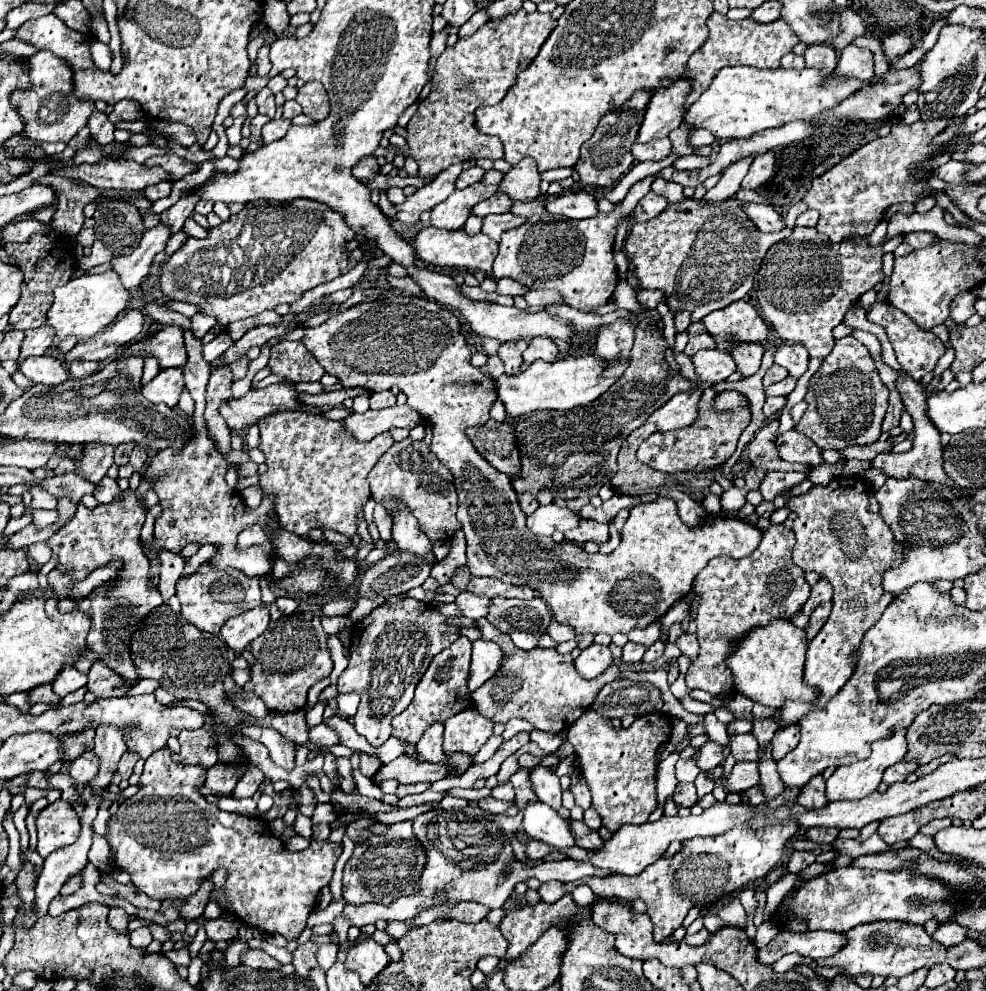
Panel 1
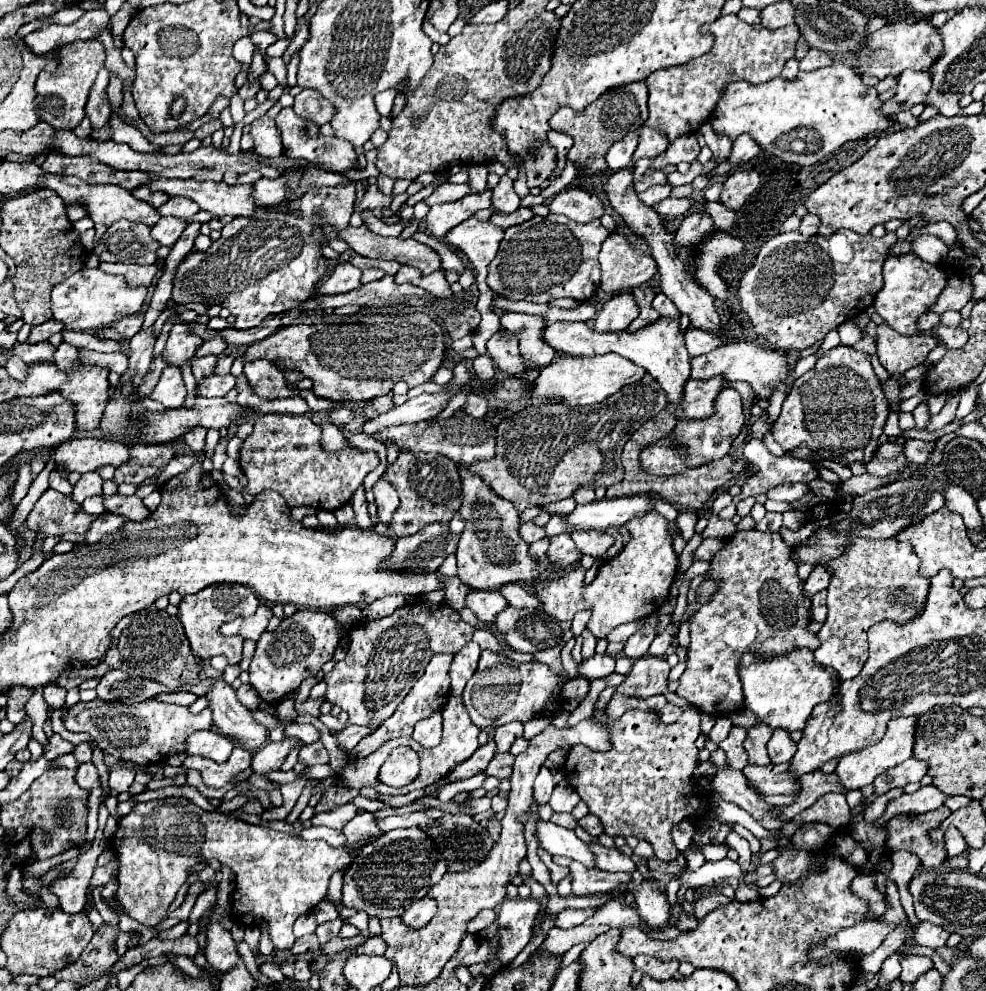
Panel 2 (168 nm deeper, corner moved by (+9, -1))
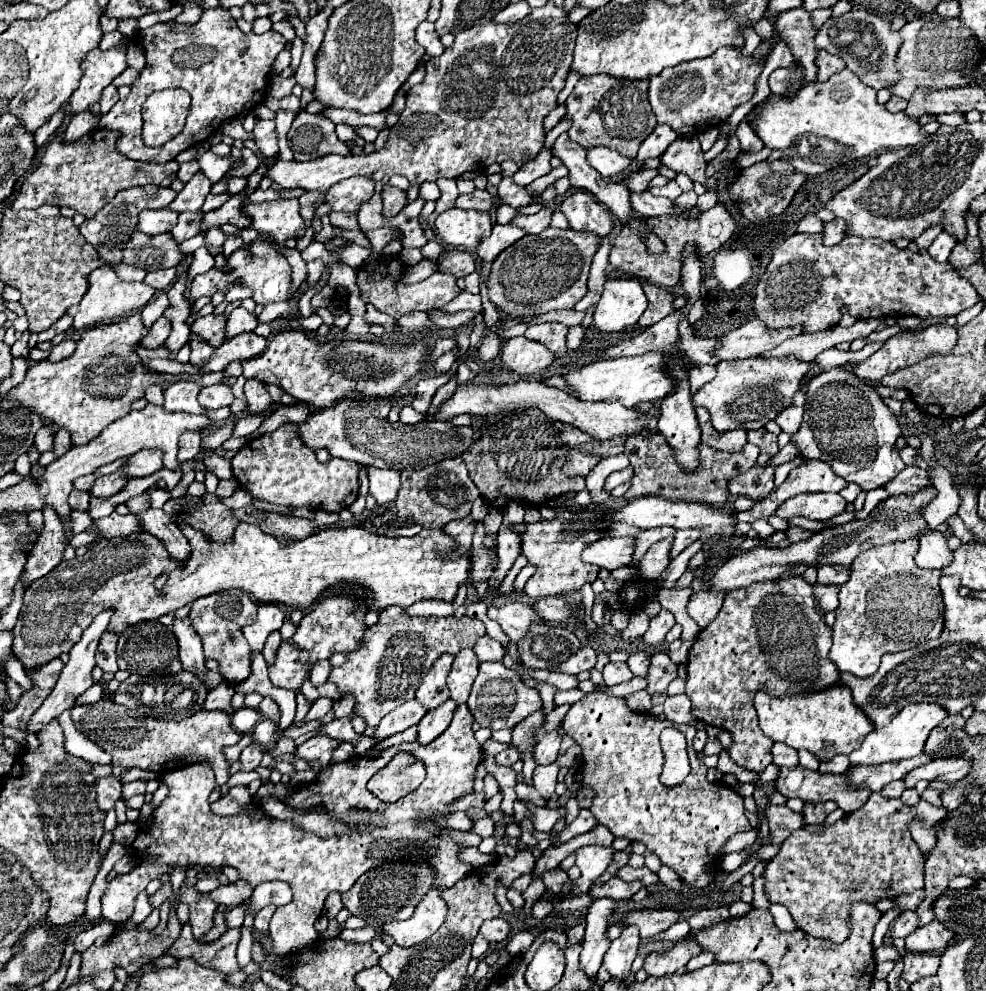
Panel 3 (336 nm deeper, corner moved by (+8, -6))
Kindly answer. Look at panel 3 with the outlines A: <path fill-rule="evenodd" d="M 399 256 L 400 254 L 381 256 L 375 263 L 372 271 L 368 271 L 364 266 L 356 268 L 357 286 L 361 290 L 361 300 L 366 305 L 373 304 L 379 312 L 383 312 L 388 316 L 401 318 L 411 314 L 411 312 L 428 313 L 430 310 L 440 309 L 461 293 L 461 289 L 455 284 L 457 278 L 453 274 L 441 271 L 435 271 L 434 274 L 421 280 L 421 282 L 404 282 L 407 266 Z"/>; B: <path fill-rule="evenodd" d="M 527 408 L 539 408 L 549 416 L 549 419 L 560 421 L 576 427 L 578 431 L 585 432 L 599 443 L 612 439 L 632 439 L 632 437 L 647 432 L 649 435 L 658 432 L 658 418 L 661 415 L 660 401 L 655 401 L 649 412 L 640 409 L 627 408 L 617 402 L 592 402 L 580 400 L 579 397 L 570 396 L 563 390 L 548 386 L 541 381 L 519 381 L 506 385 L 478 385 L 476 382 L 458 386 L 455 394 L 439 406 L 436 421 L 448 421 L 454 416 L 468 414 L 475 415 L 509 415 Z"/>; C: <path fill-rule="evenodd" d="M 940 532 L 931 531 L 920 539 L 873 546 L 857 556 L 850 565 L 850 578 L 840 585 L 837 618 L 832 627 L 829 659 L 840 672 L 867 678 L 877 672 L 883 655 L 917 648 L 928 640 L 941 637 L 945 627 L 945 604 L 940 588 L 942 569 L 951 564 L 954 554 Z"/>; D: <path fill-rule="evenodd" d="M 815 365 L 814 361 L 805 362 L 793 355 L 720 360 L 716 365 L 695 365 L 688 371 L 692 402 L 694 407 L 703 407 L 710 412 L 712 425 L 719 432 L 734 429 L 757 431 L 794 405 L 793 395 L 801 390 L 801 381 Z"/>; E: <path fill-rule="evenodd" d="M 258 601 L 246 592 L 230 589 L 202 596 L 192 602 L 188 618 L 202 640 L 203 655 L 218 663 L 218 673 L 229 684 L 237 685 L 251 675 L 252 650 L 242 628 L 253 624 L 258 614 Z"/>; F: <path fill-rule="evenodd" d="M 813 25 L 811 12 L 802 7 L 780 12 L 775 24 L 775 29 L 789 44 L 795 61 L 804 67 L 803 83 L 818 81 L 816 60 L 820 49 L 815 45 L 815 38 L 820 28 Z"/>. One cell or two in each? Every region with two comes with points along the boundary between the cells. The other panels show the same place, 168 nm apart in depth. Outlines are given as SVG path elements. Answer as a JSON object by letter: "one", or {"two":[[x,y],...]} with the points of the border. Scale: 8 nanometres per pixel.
{"A":"one","B":"one","C":{"two":[[918,539],[919,546],[914,555],[914,560],[921,567],[936,568],[941,571]]},"D":{"two":[[716,365],[714,376],[693,396]]},"E":"one","F":"one"}

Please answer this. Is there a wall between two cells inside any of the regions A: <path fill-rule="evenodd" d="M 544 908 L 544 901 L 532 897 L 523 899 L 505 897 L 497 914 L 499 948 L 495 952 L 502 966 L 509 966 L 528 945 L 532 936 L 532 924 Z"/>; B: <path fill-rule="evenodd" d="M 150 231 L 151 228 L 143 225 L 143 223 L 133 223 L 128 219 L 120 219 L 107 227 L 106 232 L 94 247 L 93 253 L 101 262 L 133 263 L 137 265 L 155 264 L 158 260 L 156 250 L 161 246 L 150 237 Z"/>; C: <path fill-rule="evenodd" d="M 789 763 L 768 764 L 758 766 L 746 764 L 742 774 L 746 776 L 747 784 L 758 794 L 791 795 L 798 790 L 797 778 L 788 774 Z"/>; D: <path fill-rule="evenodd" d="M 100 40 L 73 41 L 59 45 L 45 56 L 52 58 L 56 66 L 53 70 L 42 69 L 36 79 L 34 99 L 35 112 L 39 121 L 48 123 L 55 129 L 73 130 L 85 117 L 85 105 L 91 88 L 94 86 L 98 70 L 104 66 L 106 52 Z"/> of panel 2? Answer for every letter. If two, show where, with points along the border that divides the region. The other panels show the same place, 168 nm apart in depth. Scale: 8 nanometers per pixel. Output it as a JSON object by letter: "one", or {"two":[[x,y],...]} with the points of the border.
{"A":"one","B":"one","C":"one","D":"one"}

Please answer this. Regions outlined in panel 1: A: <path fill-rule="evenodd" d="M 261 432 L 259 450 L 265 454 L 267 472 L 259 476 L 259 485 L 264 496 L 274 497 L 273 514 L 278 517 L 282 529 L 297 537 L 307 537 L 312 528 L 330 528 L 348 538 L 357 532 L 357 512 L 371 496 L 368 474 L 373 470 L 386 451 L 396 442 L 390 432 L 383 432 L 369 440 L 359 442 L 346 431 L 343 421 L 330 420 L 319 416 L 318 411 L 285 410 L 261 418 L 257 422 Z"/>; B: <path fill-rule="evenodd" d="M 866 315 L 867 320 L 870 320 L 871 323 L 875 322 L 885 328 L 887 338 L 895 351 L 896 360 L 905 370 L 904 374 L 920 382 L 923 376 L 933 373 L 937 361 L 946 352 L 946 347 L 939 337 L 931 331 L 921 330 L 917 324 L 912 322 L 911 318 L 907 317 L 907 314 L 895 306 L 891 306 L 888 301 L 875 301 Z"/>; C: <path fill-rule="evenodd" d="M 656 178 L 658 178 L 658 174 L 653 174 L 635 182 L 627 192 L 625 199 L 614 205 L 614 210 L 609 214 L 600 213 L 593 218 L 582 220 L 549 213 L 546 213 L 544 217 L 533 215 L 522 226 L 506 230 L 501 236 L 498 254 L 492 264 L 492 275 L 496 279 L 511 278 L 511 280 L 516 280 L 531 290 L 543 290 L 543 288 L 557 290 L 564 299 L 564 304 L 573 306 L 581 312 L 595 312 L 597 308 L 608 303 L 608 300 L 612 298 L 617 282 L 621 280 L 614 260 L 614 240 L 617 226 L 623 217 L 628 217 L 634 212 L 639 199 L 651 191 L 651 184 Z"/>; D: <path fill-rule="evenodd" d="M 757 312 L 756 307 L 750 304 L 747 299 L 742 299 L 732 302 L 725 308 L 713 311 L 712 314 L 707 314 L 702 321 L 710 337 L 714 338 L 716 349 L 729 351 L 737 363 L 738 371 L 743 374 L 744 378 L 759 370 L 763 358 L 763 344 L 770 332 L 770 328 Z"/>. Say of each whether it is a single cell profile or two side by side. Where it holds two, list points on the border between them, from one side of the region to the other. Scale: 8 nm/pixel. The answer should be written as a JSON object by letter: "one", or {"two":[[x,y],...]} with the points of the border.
{"A":"one","B":"one","C":"one","D":{"two":[[762,345],[756,342],[741,341],[727,350]]}}

